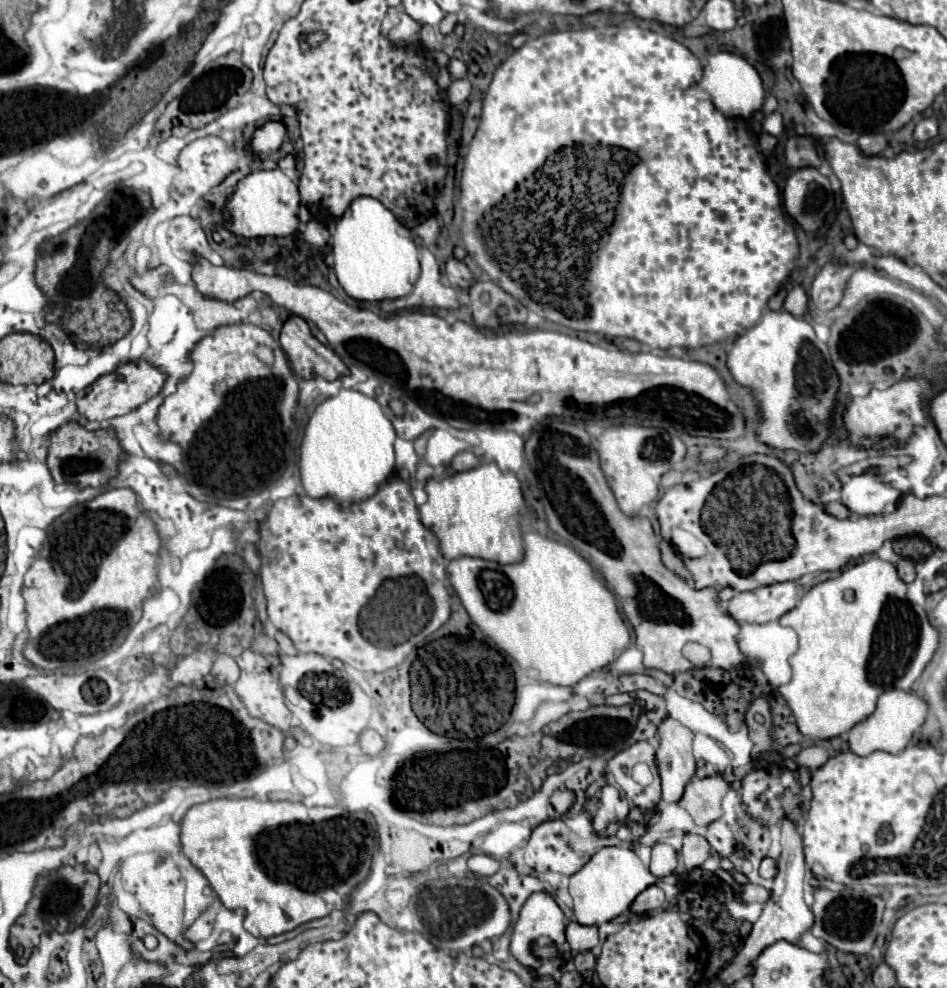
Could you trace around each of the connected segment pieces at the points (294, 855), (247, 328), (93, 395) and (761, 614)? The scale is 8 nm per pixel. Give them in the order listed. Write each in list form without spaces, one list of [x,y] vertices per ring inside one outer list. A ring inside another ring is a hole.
[[[220,798],[220,800],[210,800],[210,802],[204,802],[204,804],[196,804],[196,806],[192,806],[184,814],[182,824],[180,824],[180,844],[182,844],[184,856],[192,862],[194,868],[198,868],[208,878],[210,886],[214,888],[214,892],[218,894],[218,898],[222,900],[222,904],[226,908],[230,908],[230,910],[236,910],[236,908],[244,908],[246,910],[244,928],[250,934],[258,936],[258,938],[272,938],[272,936],[290,932],[296,926],[300,926],[304,922],[310,922],[314,918],[328,916],[332,908],[342,908],[344,906],[348,894],[370,872],[372,852],[376,850],[376,824],[374,824],[374,820],[372,820],[370,814],[366,814],[366,812],[348,812],[344,808],[308,808],[308,806],[304,806],[300,802],[258,802],[254,798],[242,798],[242,800]]]
[[[234,324],[220,326],[212,334],[204,336],[190,352],[192,372],[186,380],[176,386],[176,392],[166,396],[158,408],[156,424],[164,440],[180,444],[186,464],[190,468],[192,482],[198,484],[210,498],[238,498],[266,490],[286,470],[288,458],[288,434],[294,426],[294,412],[298,408],[298,384],[296,374],[288,364],[288,358],[280,344],[260,326]],[[266,344],[274,350],[276,362],[272,368],[264,366],[256,356],[254,348]],[[224,382],[226,394],[216,394],[214,384]]]
[[[146,360],[120,364],[112,374],[100,376],[94,384],[90,384],[84,392],[80,392],[76,396],[78,414],[82,414],[88,422],[100,422],[100,420],[128,414],[128,412],[136,410],[140,404],[144,404],[146,400],[150,400],[154,394],[158,394],[164,380],[166,380],[166,376],[162,372],[158,372]]]
[[[796,582],[770,584],[756,590],[738,592],[730,598],[726,612],[740,624],[778,622],[786,612],[790,612],[790,608],[794,608],[796,594],[798,594]]]

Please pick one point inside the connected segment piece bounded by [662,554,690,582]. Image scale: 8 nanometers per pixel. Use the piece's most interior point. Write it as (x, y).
(672, 561)

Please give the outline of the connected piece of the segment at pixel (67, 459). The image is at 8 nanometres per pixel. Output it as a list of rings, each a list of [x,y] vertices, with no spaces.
[[[68,422],[52,432],[46,466],[50,468],[50,474],[58,484],[70,482],[78,488],[104,486],[110,478],[116,476],[116,466],[120,456],[122,456],[122,450],[120,450],[118,438],[114,436],[114,430],[90,432],[76,422]]]

